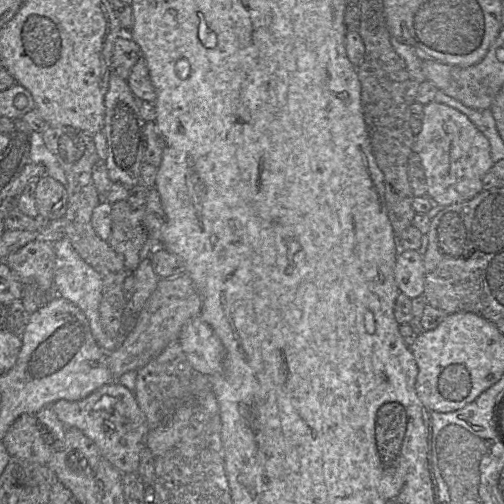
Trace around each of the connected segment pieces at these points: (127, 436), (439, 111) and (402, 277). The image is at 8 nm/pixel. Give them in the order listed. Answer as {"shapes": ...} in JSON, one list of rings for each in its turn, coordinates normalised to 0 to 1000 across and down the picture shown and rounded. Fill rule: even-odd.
{"shapes":[[[[218,758],[155,796],[117,794],[99,808],[131,849],[151,849],[194,887],[204,911],[242,940],[274,938],[296,847],[268,784],[234,758]]],[[[863,200],[841,208],[835,260],[823,270],[819,300],[831,308],[841,337],[849,389],[877,411],[937,395],[956,377],[956,355],[980,327],[968,276],[913,220]]],[[[794,496],[782,532],[782,548],[794,581],[813,593],[841,577],[839,508],[827,496]]]]}

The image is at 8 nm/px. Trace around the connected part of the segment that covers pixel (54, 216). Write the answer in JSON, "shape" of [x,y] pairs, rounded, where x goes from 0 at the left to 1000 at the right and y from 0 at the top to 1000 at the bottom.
{"shape":[[[95,347],[77,351],[69,375],[75,429],[91,438],[123,435],[135,409],[131,371]]]}

